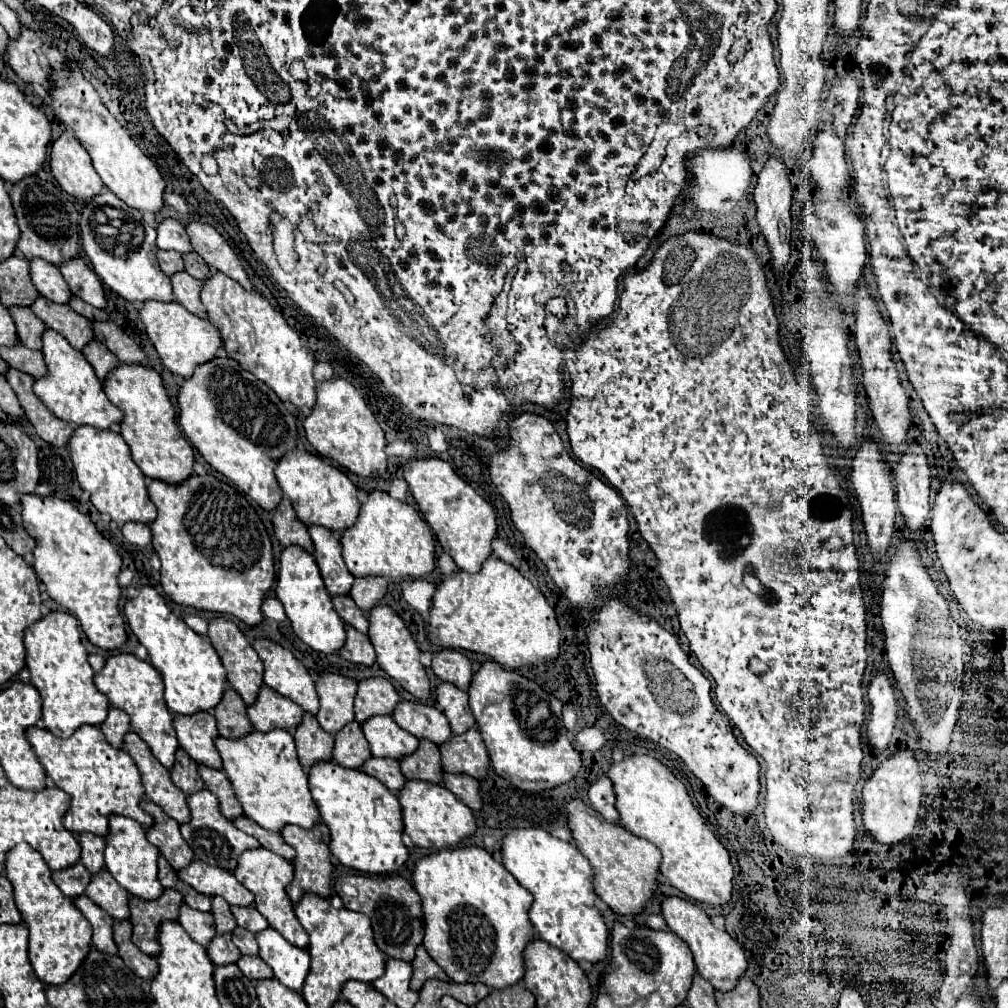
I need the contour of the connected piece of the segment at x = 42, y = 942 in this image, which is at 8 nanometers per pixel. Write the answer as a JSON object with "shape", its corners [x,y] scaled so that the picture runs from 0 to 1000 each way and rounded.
{"shape":[[[21,835],[7,845],[5,869],[13,877],[15,897],[29,921],[29,952],[37,970],[45,976],[61,976],[76,962],[80,950],[90,942],[90,919],[84,909],[64,891],[51,873],[51,863],[45,853],[29,837]]]}

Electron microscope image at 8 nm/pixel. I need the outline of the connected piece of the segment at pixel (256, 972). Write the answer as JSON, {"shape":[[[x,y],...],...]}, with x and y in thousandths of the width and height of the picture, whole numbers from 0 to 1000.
{"shape":[[[239,948],[235,952],[235,958],[247,972],[259,972],[271,968],[267,958],[263,958],[263,954],[259,954],[257,948]]]}

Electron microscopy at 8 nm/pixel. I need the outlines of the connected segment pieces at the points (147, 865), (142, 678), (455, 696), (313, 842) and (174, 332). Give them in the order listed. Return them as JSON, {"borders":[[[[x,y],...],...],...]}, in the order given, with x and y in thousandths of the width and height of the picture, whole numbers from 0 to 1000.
{"borders":[[[[118,808],[108,810],[108,823],[104,827],[104,859],[112,867],[112,871],[130,887],[142,893],[150,893],[160,889],[162,879],[156,873],[156,849],[158,843],[146,835],[144,821],[132,813]]],[[[112,649],[104,655],[104,661],[98,669],[92,673],[98,687],[102,687],[110,700],[126,706],[130,710],[130,724],[138,728],[138,732],[148,740],[152,750],[164,760],[172,760],[174,744],[176,744],[176,732],[172,724],[172,708],[164,700],[162,688],[160,688],[160,671],[150,661],[148,655],[138,655],[132,649]]],[[[436,677],[432,688],[434,688],[434,698],[436,702],[439,702],[449,728],[457,728],[471,718],[471,712],[463,698],[463,687],[455,685],[447,677]]],[[[314,815],[314,819],[311,819],[309,823],[287,817],[287,819],[281,819],[279,829],[293,843],[293,851],[289,853],[293,867],[283,881],[289,895],[295,897],[295,893],[299,893],[303,885],[314,885],[324,891],[328,887],[328,863],[330,863],[330,857],[326,855],[326,841],[322,839],[322,835],[326,835],[326,821],[320,815]]],[[[146,298],[146,300],[142,300],[138,313],[140,313],[140,319],[144,321],[146,333],[152,339],[162,363],[166,363],[172,371],[178,371],[182,375],[186,375],[193,363],[211,355],[215,351],[215,347],[221,343],[219,333],[215,331],[215,325],[209,323],[207,317],[186,310],[176,300]]]]}

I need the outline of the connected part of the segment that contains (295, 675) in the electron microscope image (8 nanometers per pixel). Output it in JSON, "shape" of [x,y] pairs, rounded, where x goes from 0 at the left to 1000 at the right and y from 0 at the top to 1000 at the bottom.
{"shape":[[[255,633],[249,641],[263,661],[261,677],[295,696],[301,704],[314,708],[314,687],[311,681],[311,671],[305,663],[287,645],[267,633]]]}

